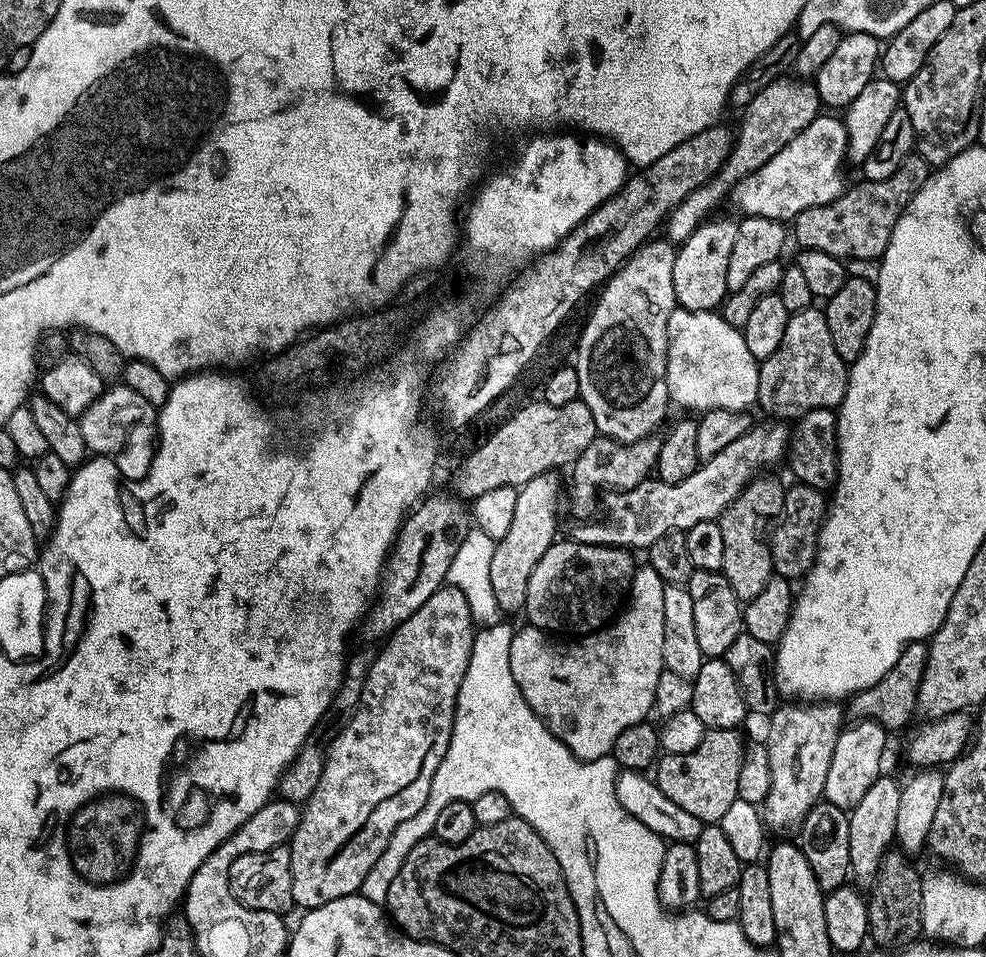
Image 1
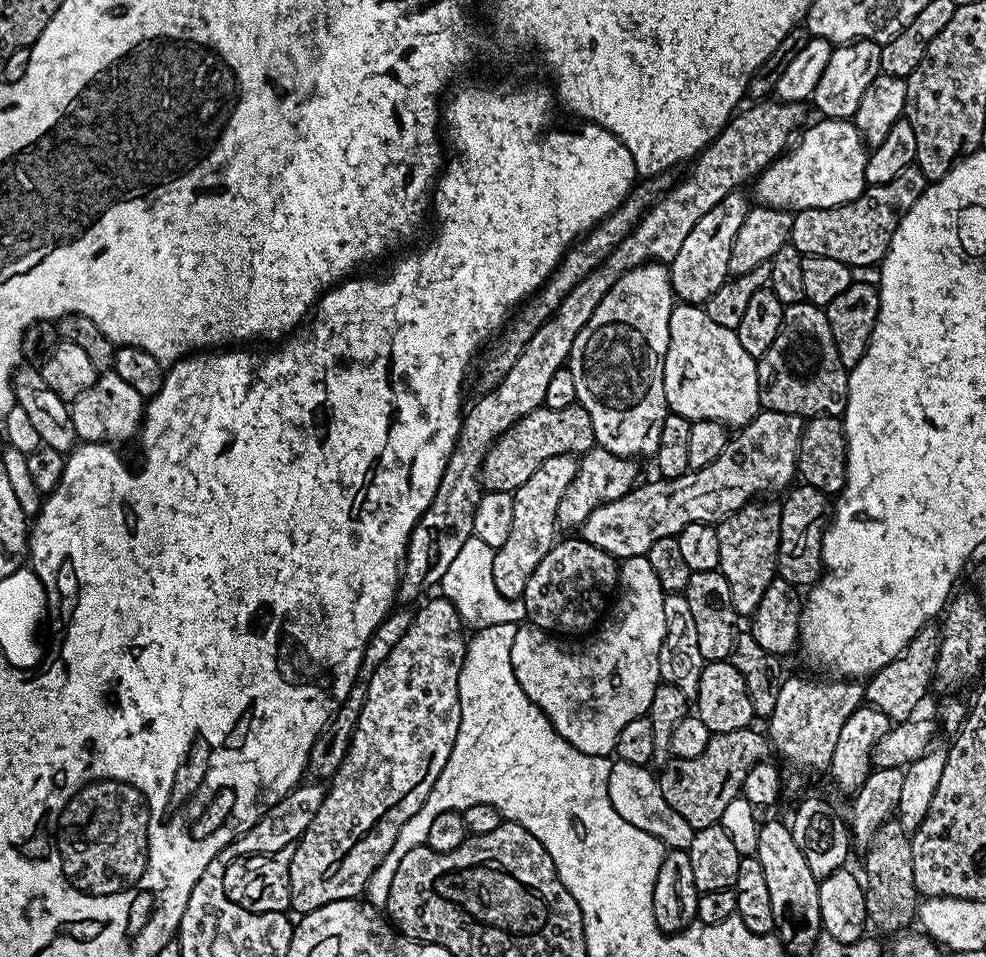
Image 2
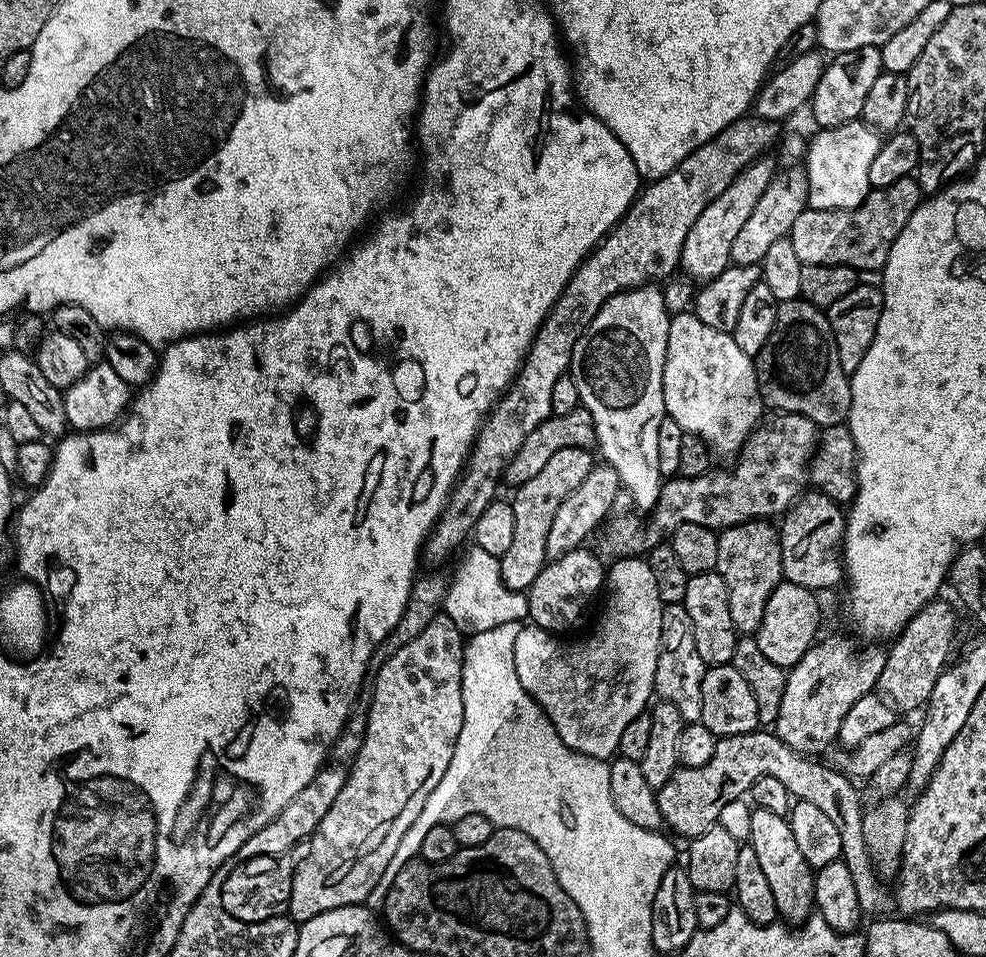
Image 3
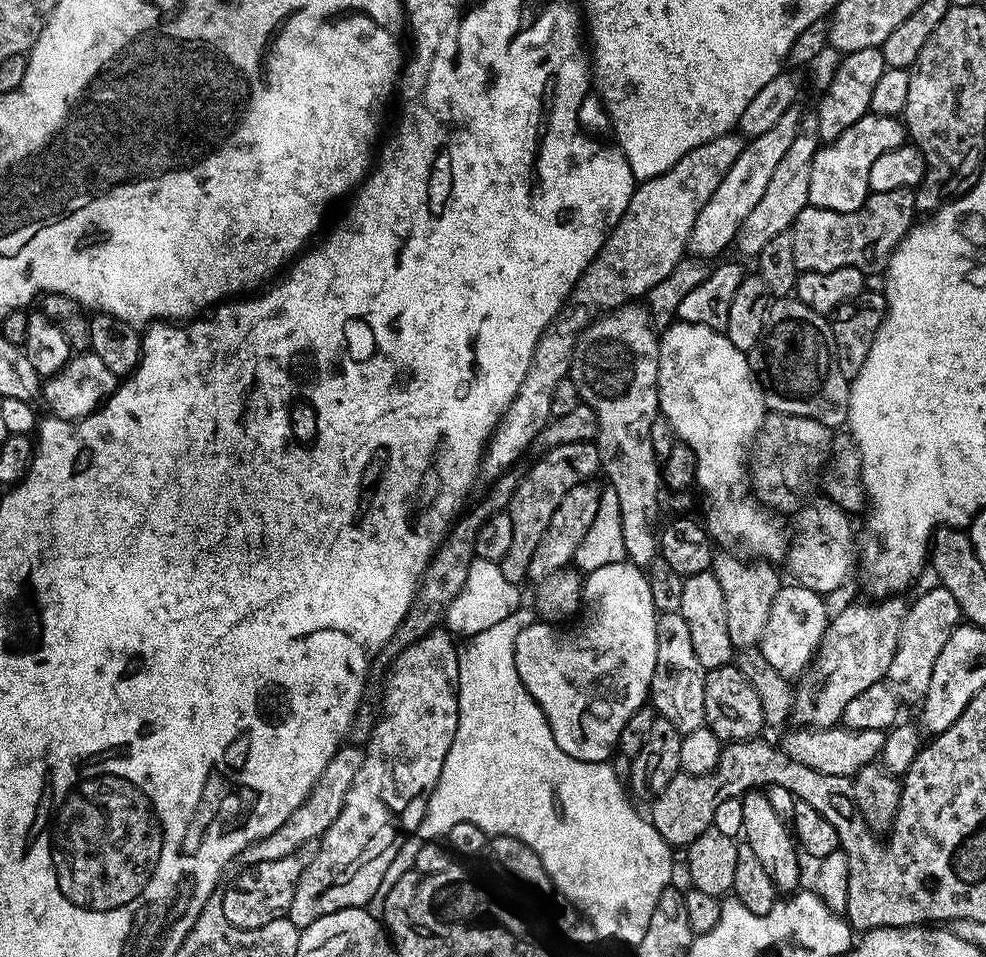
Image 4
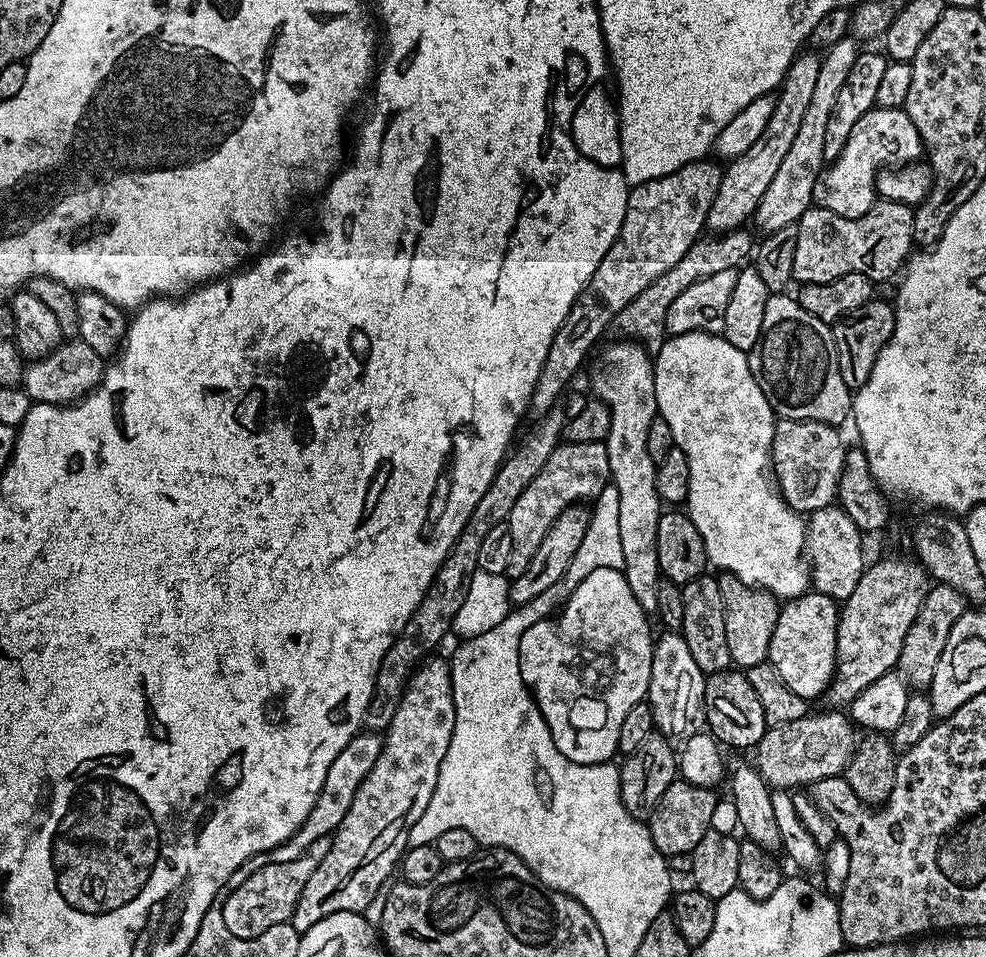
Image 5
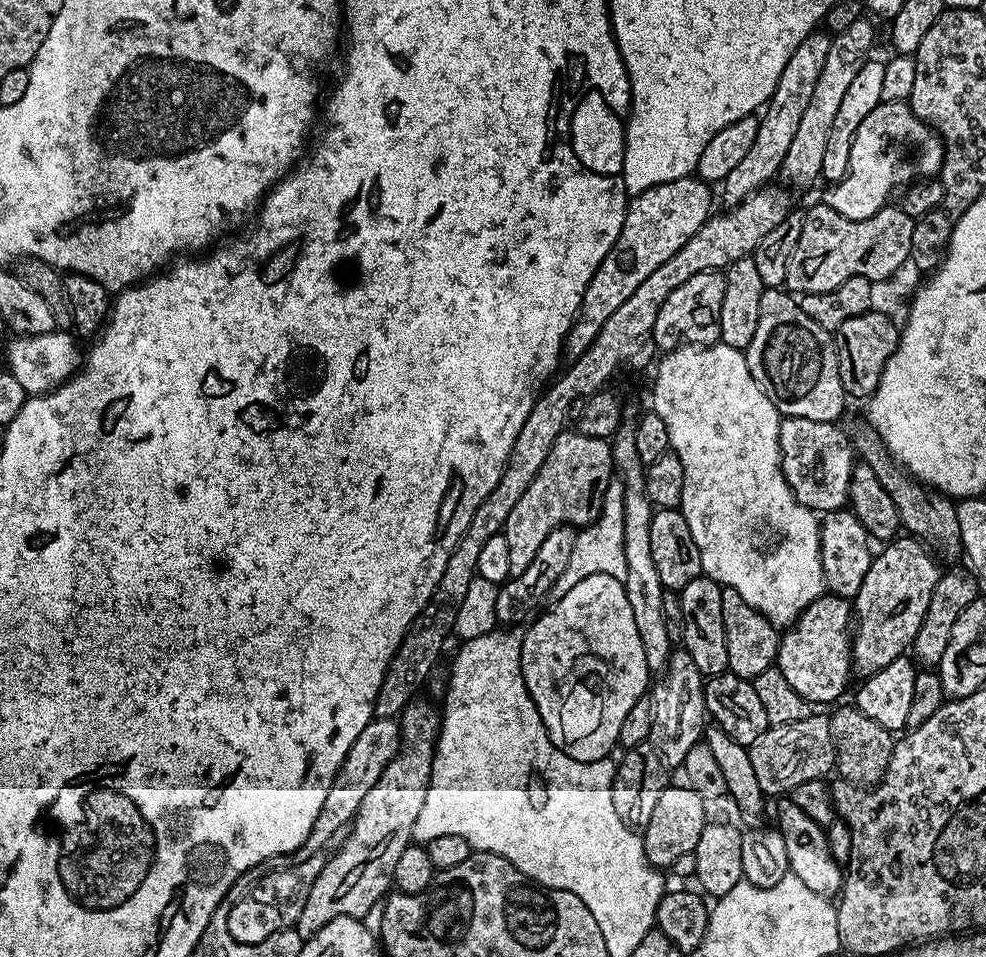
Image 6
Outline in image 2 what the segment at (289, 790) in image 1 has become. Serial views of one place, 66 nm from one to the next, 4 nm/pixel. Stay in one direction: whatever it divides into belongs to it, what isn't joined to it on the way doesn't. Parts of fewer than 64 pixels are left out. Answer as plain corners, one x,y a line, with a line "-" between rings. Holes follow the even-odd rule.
393,610
389,612
388,617
376,627
376,632
370,638
370,642
366,642
366,650
362,654
362,666
356,675
355,686
350,690
344,705
334,713
327,726
320,732
320,737
314,742
314,746
310,746
310,758
308,759
306,772
313,781
331,781
333,774
338,770
338,766
342,764
342,758
348,753
348,747
356,729
358,714
362,714
362,706
368,697
368,679
372,677
378,666
382,666
386,654
390,654
390,650
394,650
394,646
398,646
402,634
406,634
406,630
412,624
412,618
413,613
411,611
399,612
399,610

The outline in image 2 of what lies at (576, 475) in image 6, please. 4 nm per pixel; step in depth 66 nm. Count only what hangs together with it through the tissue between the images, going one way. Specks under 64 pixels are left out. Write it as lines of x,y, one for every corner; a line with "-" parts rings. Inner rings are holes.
566,454
546,458
546,462
534,470
534,475
512,493
514,522
506,542
502,542
502,546
494,551
494,586
498,586
498,594
502,598
521,599
526,582
530,582
530,574
534,574
534,566
538,566
538,562
542,562
553,544
557,543
558,502
562,502
562,494
566,494
570,482
574,482
577,463
577,457

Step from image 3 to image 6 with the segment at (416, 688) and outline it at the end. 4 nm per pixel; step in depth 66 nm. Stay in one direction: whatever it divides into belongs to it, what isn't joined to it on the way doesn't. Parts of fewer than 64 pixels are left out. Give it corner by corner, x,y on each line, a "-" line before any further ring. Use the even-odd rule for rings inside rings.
420,703
409,704
399,717
399,752
386,770
382,770
382,778
370,786
366,798
362,798
356,819
343,837
344,845
329,855
322,874
318,874
314,886
310,886
306,906
302,906
302,914
295,926
303,941
309,940
334,918
361,918
374,902
384,900
389,891
394,862
398,862
405,847
399,842
400,836
407,837
411,833
414,818
418,818
418,810
422,810
422,802
426,802
432,756
436,753
436,737
440,735
441,713
437,709
435,712
428,704

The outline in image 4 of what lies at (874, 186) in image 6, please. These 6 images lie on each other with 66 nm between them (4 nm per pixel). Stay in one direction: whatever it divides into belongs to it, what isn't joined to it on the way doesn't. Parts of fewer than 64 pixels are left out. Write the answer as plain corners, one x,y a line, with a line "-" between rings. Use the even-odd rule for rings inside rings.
869,114
858,118
858,122
850,126
850,130
816,149
816,157
810,170
809,205
839,212
858,210
858,206
862,206
864,199
870,194
870,166
874,166
874,161
881,154
886,154
886,150
894,150
905,143
906,129
897,117

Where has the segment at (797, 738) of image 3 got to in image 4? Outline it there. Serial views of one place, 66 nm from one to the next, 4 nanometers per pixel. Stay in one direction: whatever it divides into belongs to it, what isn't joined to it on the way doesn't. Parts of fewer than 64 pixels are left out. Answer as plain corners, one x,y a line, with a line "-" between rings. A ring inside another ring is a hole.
880,598
876,604
848,604
833,615
807,672
795,685
791,719
801,728
832,728
844,719
844,711
862,690
881,683
894,662
898,638
908,604
900,598

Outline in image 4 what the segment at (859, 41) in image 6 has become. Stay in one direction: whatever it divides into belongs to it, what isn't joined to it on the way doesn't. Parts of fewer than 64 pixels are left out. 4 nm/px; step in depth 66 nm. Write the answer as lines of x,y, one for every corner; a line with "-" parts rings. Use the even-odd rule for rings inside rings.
812,110
805,111
794,142
790,142
790,150
786,150
782,162
778,162
778,167
775,168
766,191
754,206
754,210
750,210
746,222
742,222
734,241
735,251
738,250
749,258
759,256
761,250
777,234
789,231
798,218
798,214
802,214
802,210
809,207
810,170
816,157
816,149
821,147
821,144
822,141
816,130
816,113

